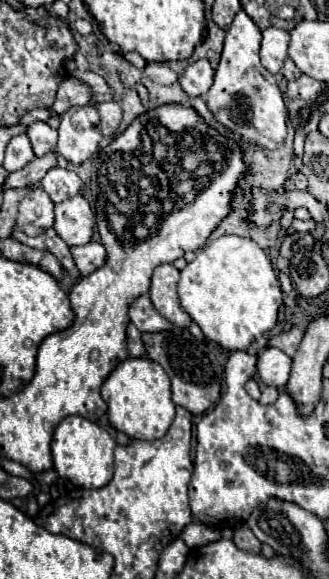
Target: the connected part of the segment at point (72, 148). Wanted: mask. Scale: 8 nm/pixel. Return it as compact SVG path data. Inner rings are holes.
M71 107L61 115L61 125L59 125L59 143L57 143L57 153L61 153L69 163L81 165L83 161L91 159L99 151L99 141L103 139L101 129L99 129L99 113L95 107Z

